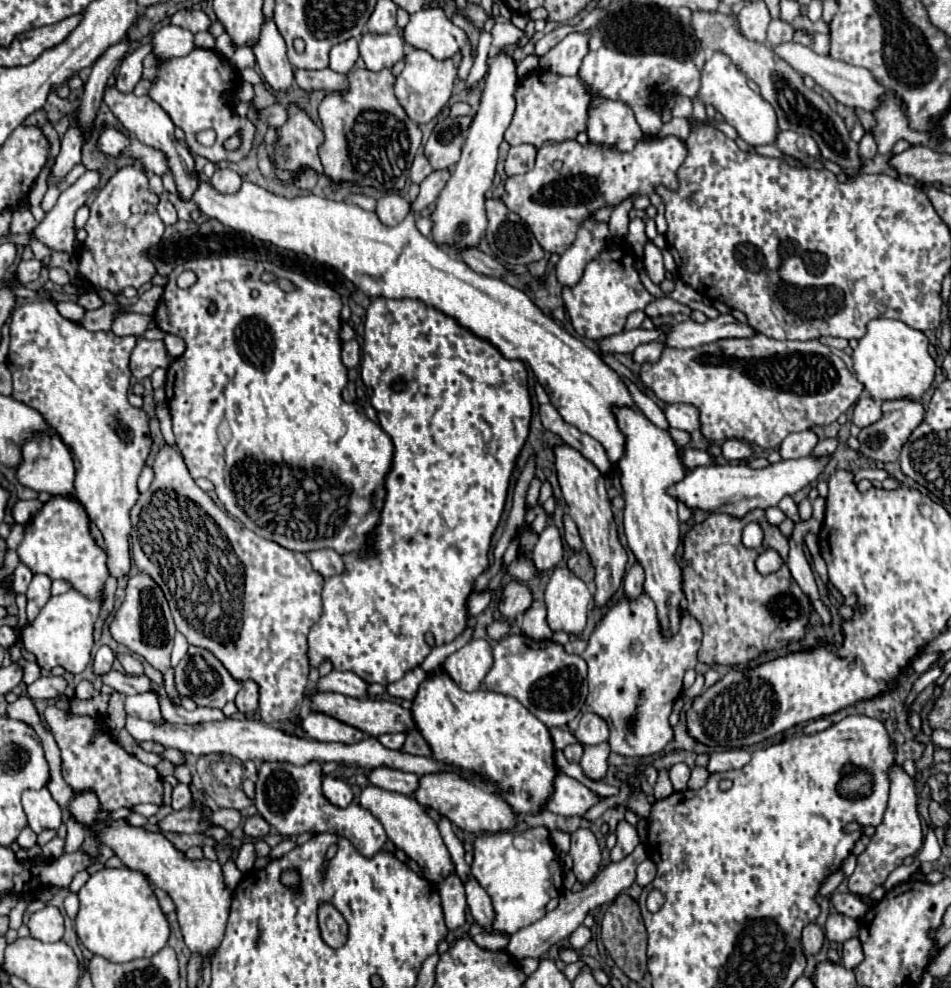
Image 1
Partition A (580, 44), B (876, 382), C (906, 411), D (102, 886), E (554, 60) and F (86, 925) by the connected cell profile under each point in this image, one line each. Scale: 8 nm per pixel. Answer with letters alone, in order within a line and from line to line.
A E
B
C
D F

